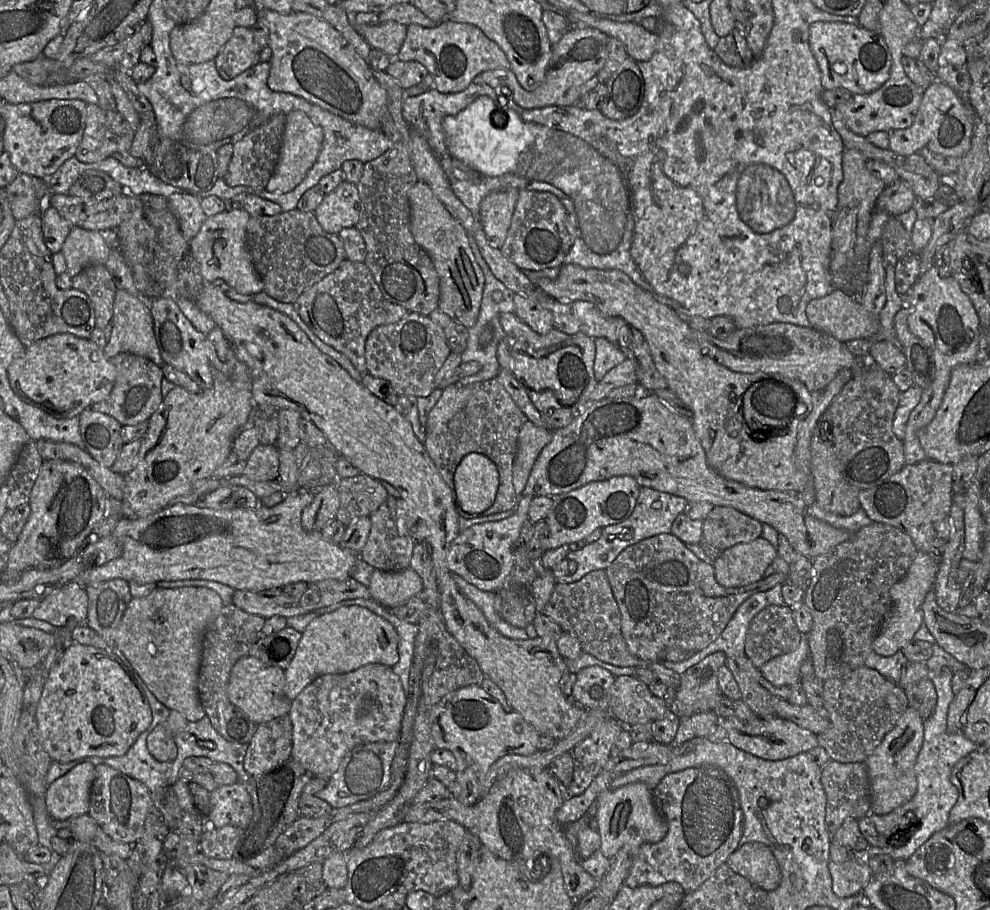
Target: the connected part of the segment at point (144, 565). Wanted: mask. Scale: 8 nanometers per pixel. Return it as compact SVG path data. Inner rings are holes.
M298 489L297 492L286 494L284 500L273 507L265 507L258 504L255 508L235 508L235 509L212 509L202 505L175 504L167 506L164 509L153 513L144 518L121 518L112 530L112 535L121 543L122 554L101 566L93 566L83 570L75 579L82 586L106 582L112 579L120 578L127 582L137 584L157 583L165 580L212 580L225 584L235 590L264 591L269 589L282 589L284 586L297 582L311 584L327 579L343 581L350 577L359 554L348 549L340 547L338 544L331 543L322 537L320 531L307 532L301 524L302 512L314 499L316 491L314 489Z

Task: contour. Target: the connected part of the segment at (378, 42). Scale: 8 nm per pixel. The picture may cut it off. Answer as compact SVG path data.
M348 12L349 23L370 44L380 49L391 58L396 57L407 34L407 26L396 21L388 21L376 25L357 25L355 17L358 12Z

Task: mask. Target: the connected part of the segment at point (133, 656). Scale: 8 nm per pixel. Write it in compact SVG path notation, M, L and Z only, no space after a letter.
M157 587L145 597L132 597L115 630L114 644L124 653L131 667L155 697L170 710L177 710L189 721L196 722L206 713L198 696L203 638L209 625L220 614L224 604L214 590L207 587Z

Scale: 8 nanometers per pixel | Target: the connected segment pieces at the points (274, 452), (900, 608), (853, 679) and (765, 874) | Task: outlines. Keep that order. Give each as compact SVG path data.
M259 444L246 461L243 474L254 481L277 480L279 451L275 445Z
M918 551L906 575L890 588L891 609L872 643L873 652L879 656L891 657L906 647L924 623L922 604L927 593L933 589L939 562L931 555Z
M861 666L843 676L829 678L823 682L824 709L828 713L829 727L817 735L818 746L824 748L831 760L840 763L864 762L896 726L909 707L902 687L885 678L876 670Z
M762 843L741 844L726 863L735 873L767 892L775 890L780 884L779 865L771 849Z

